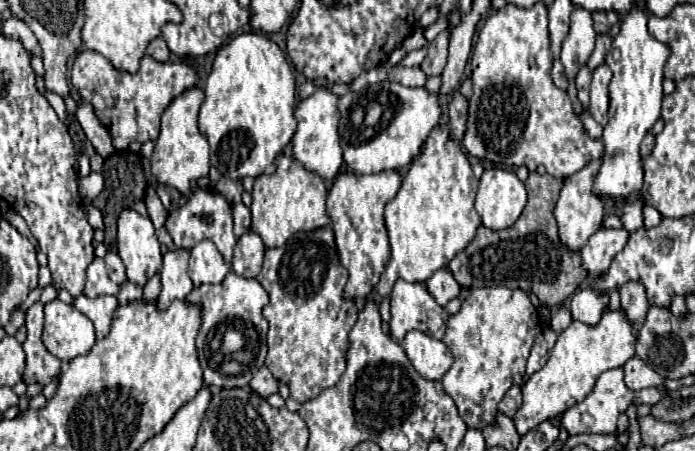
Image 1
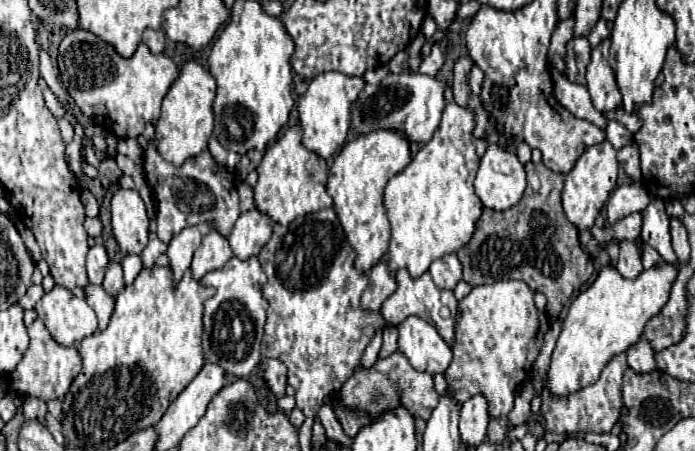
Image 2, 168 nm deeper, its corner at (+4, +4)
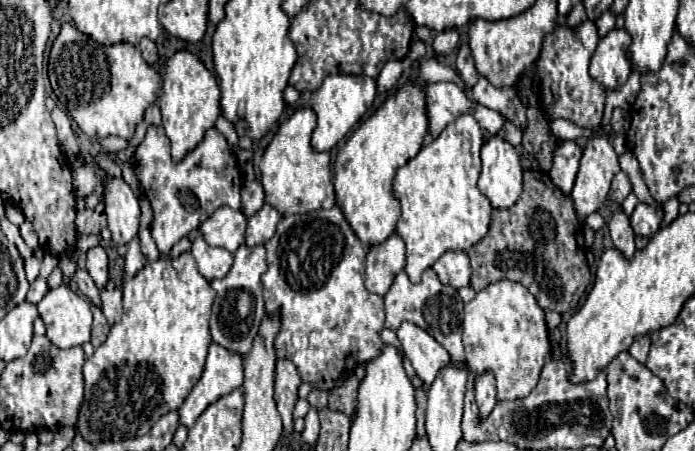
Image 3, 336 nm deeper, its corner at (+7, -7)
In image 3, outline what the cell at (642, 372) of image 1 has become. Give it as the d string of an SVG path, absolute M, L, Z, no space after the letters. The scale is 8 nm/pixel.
M639 336L639 338L635 338L635 342L631 344L629 354L631 354L635 360L641 360L641 364L645 364L647 354L649 354L649 346L651 346L649 336Z

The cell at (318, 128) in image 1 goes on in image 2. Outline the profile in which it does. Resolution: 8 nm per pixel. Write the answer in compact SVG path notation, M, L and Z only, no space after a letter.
M326 71L320 73L308 87L308 91L300 97L300 127L304 129L304 147L318 153L324 159L330 159L346 141L350 129L350 111L354 99L364 89L362 77L350 77L340 71Z

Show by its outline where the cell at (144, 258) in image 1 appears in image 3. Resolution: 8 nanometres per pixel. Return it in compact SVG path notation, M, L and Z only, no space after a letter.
M123 178L105 180L105 212L115 244L129 244L139 230L139 202Z

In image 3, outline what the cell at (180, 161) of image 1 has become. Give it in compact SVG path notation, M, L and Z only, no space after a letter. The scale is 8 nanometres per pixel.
M177 52L167 62L167 72L163 78L163 90L159 98L159 108L163 116L163 130L171 142L171 158L179 162L189 154L201 140L205 132L215 126L221 110L219 110L219 86L213 74L201 64L199 56L189 52Z

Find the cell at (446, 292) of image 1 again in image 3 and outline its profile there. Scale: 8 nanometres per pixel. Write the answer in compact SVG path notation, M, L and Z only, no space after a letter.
M447 252L443 254L435 264L433 270L437 272L437 278L441 284L451 288L463 288L469 286L471 266L465 252Z

